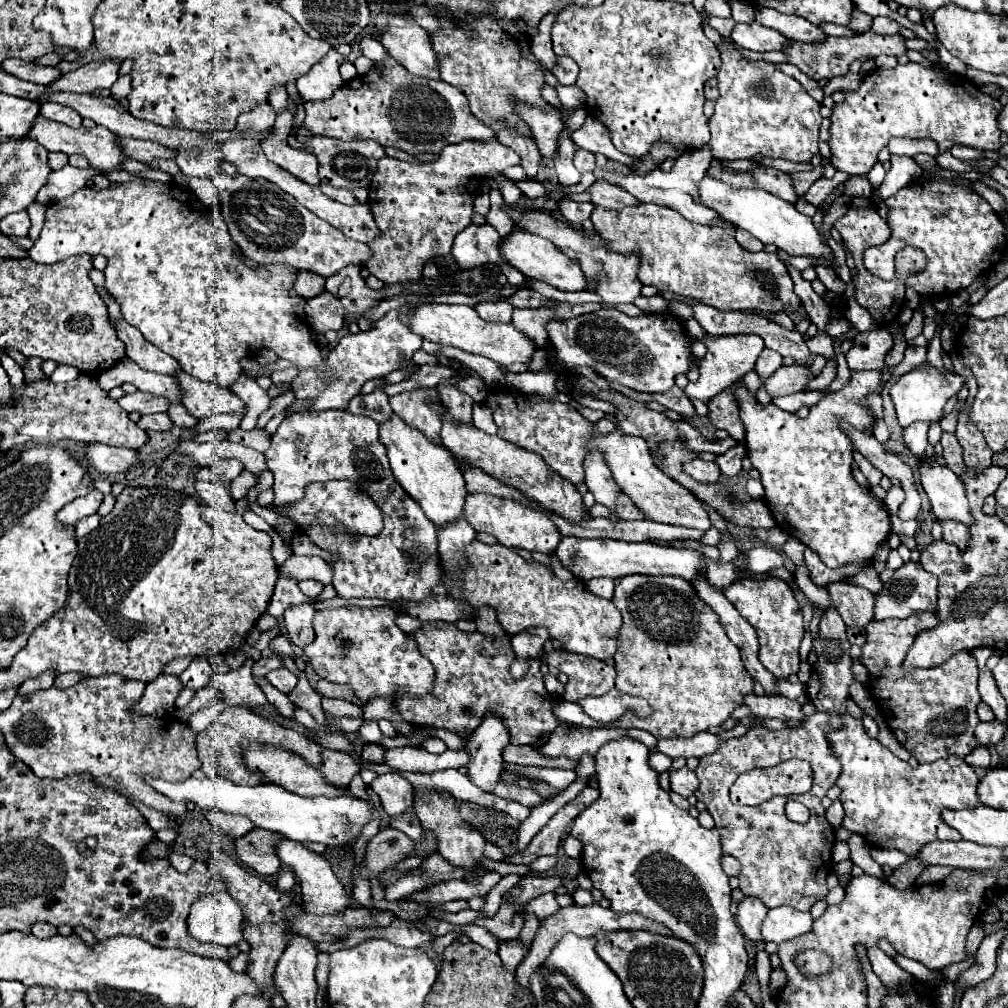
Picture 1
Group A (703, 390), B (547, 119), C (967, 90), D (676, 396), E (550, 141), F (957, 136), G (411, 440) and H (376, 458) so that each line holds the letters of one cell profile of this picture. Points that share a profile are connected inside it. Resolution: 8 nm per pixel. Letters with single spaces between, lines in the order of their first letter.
A
B E
C F
D
G
H

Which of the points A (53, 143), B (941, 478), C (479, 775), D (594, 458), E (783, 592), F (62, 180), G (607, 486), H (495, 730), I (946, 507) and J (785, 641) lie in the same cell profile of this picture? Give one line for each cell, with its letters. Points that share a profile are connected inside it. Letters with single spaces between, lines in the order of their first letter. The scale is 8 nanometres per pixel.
A
B I
C H
D G
E J
F

